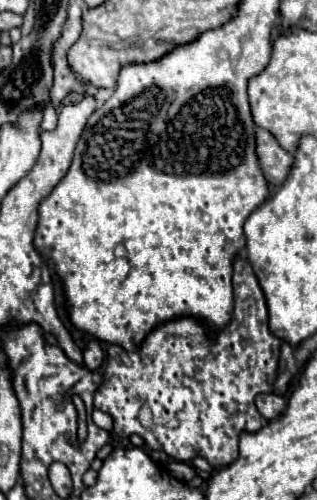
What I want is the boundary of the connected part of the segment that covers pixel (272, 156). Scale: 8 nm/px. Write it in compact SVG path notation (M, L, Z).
M254 127L254 133L256 133L256 155L258 155L260 169L266 177L266 181L272 187L278 187L286 179L294 159L288 151L284 151L278 145L278 141L266 129Z

